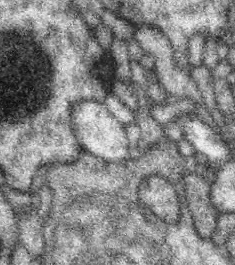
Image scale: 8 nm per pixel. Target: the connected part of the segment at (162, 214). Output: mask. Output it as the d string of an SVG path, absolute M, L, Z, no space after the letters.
M160 175L149 176L140 187L139 198L141 204L164 222L177 221L181 197L169 180Z

